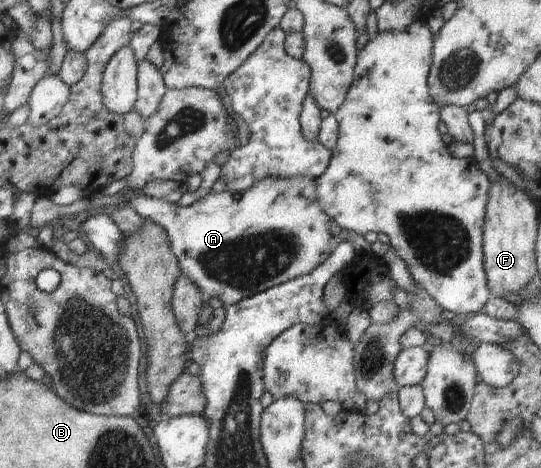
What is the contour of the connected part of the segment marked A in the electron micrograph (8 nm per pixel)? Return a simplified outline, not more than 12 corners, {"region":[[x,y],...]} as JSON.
{"region":[[309,175],[188,207],[129,193],[227,308],[333,254]]}

